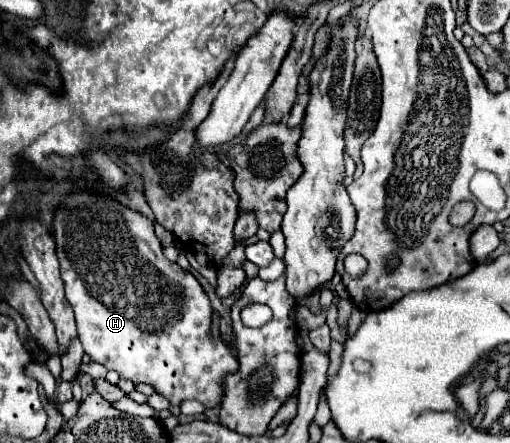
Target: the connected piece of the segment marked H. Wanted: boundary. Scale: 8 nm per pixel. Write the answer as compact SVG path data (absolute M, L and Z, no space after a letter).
M84 191L66 197L64 205L56 211L54 237L66 299L76 313L78 339L92 361L118 371L122 379L132 383L152 385L156 393L168 397L172 405L184 399L196 399L206 408L220 405L222 379L236 372L239 363L224 341L210 339L210 299L192 273L186 273L178 263L164 257L154 233L154 223L108 197Z

